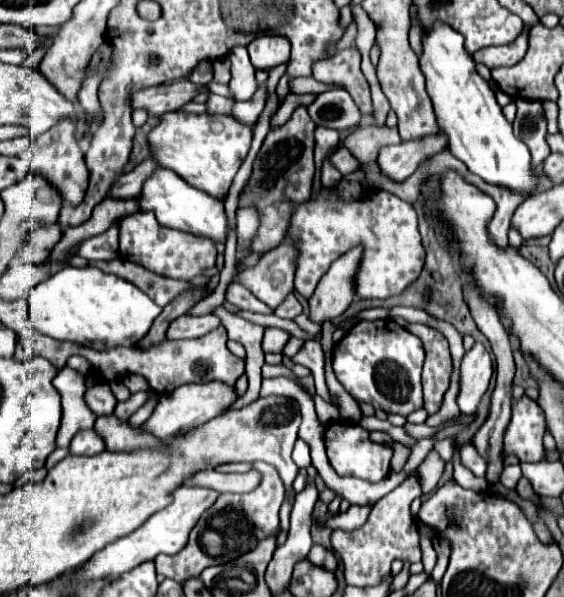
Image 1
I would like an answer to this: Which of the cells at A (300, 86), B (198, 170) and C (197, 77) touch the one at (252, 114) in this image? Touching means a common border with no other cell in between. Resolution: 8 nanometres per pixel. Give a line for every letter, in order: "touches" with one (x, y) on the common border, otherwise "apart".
A: apart
B: touches (239, 121)
C: apart

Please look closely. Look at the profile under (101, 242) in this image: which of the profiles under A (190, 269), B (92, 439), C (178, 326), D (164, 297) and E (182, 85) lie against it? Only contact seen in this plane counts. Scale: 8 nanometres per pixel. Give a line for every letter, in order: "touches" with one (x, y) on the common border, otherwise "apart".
A: touches (118, 236)
B: apart
C: apart
D: touches (103, 260)
E: apart

